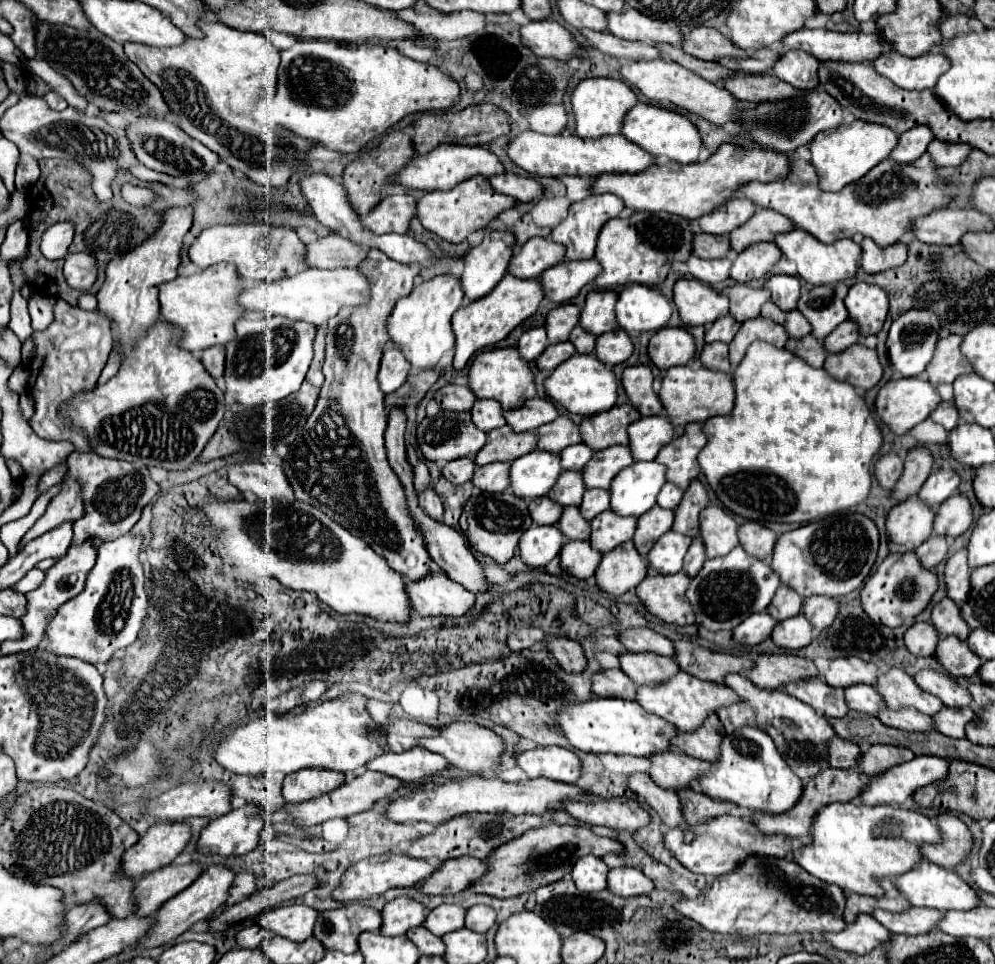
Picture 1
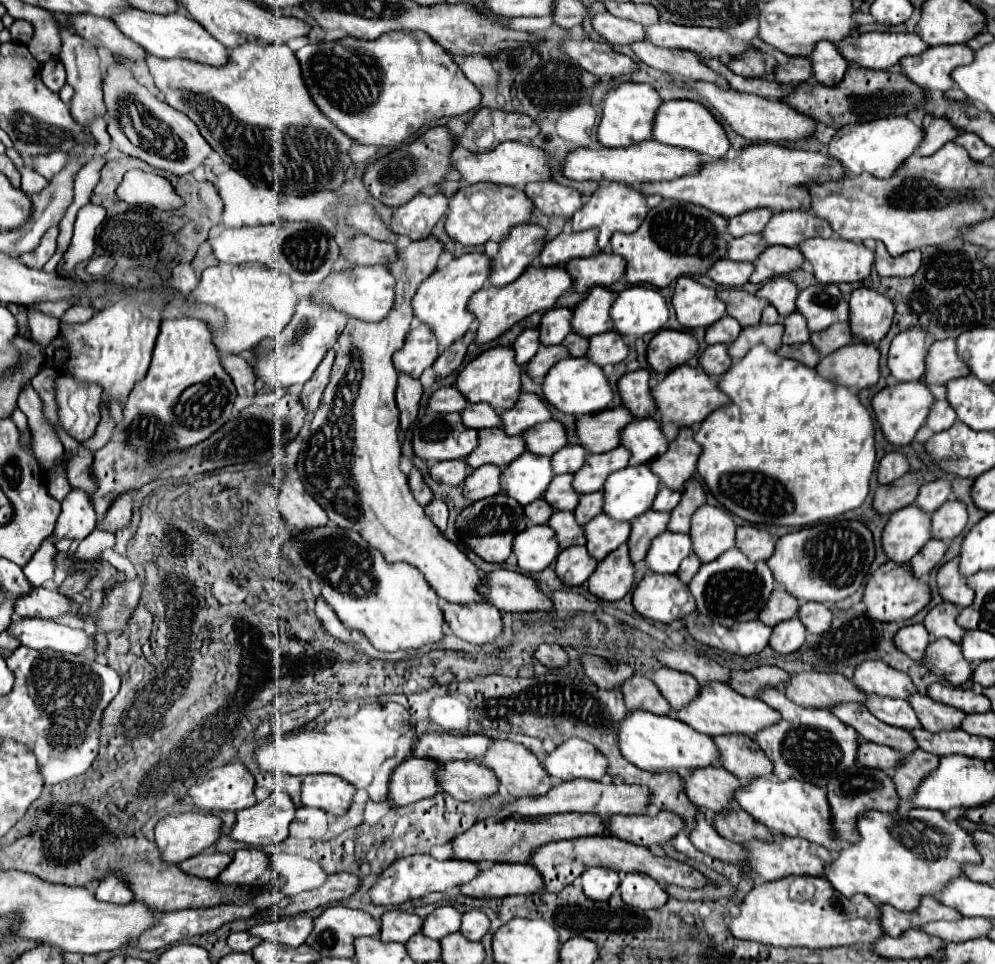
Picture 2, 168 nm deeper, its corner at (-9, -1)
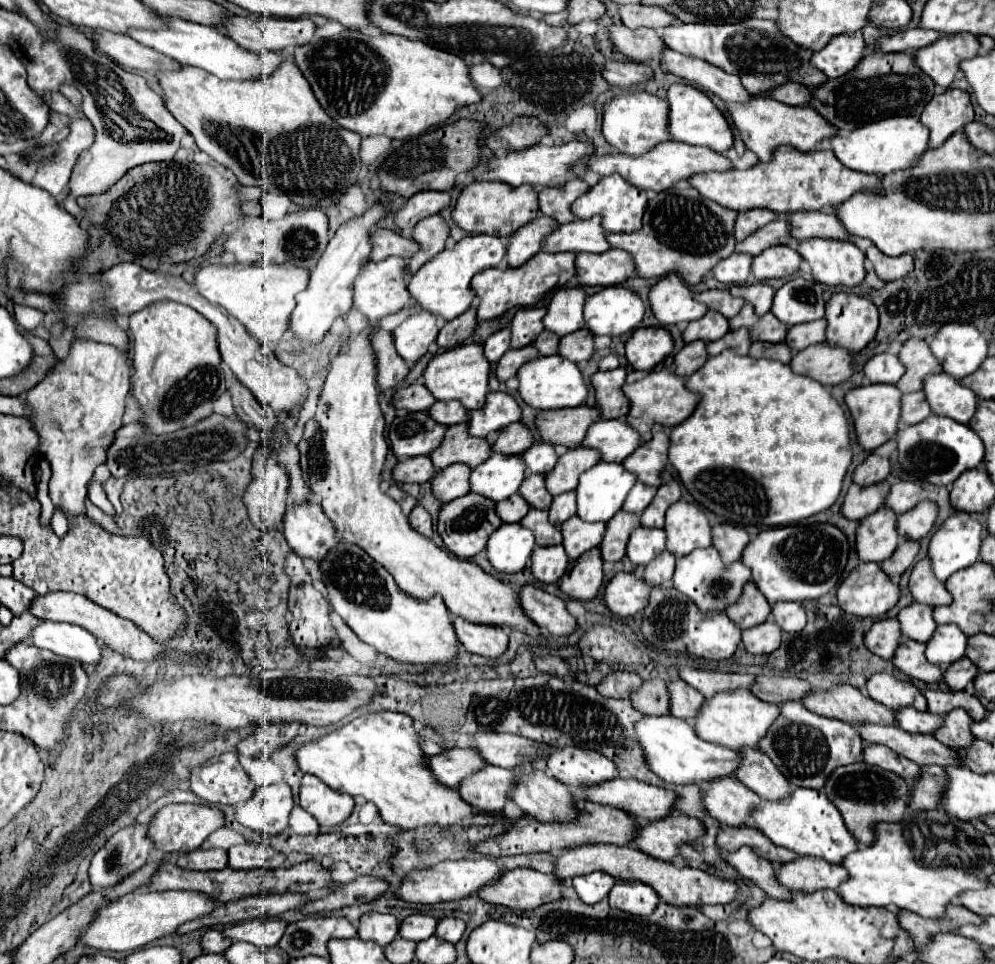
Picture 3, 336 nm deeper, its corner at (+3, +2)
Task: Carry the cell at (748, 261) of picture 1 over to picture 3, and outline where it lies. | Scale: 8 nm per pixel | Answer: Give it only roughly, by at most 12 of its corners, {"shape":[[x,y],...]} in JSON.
{"shape":[[775,245],[753,257],[757,281],[793,275],[801,255]]}

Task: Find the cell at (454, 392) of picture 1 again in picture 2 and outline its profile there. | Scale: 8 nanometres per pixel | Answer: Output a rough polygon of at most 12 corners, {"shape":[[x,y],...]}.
{"shape":[[453,386],[435,390],[433,412],[459,412],[467,400]]}

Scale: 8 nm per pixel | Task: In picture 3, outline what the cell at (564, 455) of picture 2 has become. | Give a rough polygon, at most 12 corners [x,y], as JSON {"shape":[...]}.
{"shape":[[551,443],[523,453],[527,473],[549,473],[559,455]]}

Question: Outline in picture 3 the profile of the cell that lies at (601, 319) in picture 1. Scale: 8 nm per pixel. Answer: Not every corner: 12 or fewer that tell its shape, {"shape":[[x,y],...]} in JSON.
{"shape":[[581,287],[559,289],[545,329],[561,337],[583,329]]}

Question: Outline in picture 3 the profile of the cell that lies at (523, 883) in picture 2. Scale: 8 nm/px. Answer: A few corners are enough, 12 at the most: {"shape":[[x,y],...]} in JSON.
{"shape":[[527,867],[477,891],[487,903],[529,911],[559,899],[561,881]]}

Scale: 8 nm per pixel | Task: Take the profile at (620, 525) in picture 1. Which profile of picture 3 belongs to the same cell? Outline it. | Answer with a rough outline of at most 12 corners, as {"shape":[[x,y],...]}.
{"shape":[[577,515],[561,525],[569,559],[601,545],[605,523]]}

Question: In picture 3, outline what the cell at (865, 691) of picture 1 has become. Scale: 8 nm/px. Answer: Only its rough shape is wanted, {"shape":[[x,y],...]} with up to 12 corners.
{"shape":[[913,707],[895,711],[895,721],[909,733],[933,733],[941,715]]}

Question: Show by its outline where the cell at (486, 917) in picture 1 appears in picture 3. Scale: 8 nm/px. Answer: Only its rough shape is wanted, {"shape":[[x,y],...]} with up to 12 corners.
{"shape":[[443,917],[437,935],[443,941],[457,943],[465,931],[459,917]]}

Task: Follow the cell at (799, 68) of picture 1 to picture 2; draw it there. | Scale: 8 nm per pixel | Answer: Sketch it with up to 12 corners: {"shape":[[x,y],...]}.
{"shape":[[819,42],[809,58],[815,80],[839,84],[849,62],[835,42]]}

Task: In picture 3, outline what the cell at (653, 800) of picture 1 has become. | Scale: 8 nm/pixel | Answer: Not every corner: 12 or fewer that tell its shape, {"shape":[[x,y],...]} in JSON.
{"shape":[[749,847],[721,851],[721,859],[769,897],[789,899],[773,865]]}

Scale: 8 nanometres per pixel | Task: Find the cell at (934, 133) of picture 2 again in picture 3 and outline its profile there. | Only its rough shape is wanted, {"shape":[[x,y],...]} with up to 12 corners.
{"shape":[[961,89],[935,95],[921,113],[939,147],[971,121]]}

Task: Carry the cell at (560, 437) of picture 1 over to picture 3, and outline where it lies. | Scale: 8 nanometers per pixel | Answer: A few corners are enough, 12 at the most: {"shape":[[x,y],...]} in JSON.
{"shape":[[517,421],[503,427],[493,451],[521,455],[533,445],[533,433]]}

